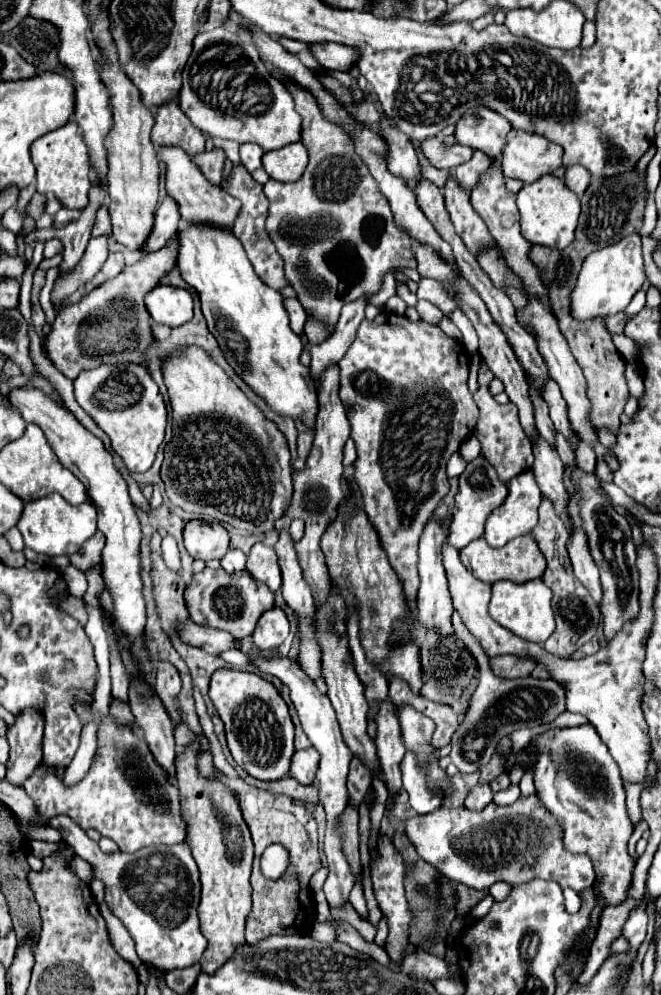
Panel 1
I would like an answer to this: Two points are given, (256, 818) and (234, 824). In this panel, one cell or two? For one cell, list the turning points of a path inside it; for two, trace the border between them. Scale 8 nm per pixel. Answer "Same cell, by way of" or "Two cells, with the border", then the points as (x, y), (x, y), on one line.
Two cells, with the border (206, 778), (207, 780), (217, 780), (224, 784), (235, 795), (239, 803), (240, 811), (250, 830), (255, 847), (250, 877)

